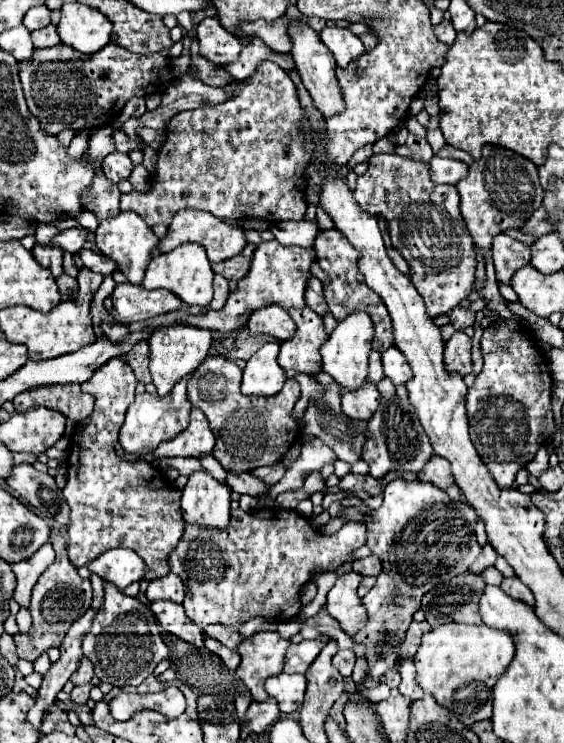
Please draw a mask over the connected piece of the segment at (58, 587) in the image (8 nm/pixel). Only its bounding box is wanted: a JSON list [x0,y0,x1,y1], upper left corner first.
[14,531,92,661]

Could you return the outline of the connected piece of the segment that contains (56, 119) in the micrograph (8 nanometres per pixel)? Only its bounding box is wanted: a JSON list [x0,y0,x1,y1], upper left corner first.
[18,43,174,135]

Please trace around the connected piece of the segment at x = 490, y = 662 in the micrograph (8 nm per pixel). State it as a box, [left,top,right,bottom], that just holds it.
[414,623,514,725]

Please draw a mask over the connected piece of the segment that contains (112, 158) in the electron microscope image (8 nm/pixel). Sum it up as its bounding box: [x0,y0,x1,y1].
[102,153,134,183]

